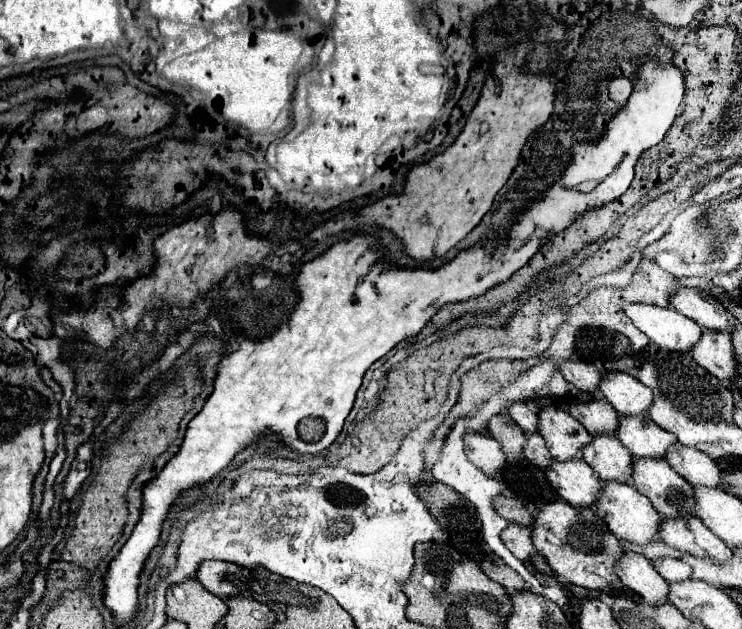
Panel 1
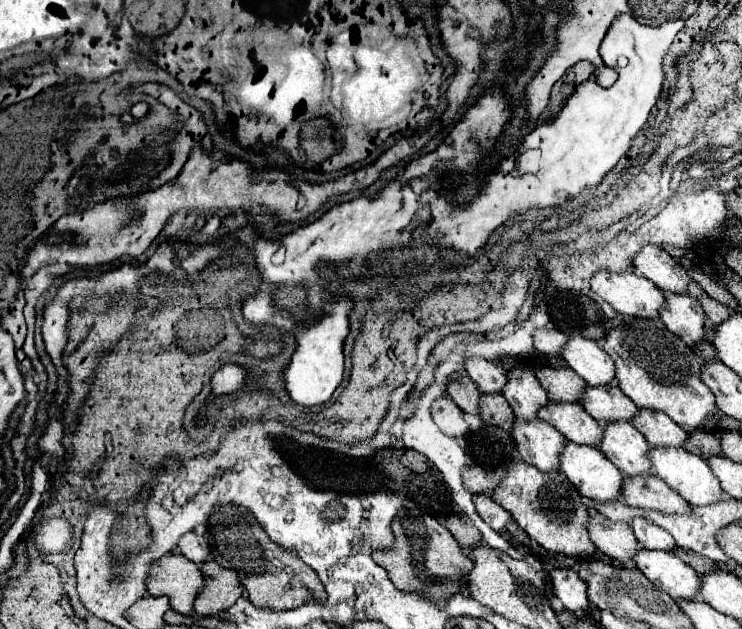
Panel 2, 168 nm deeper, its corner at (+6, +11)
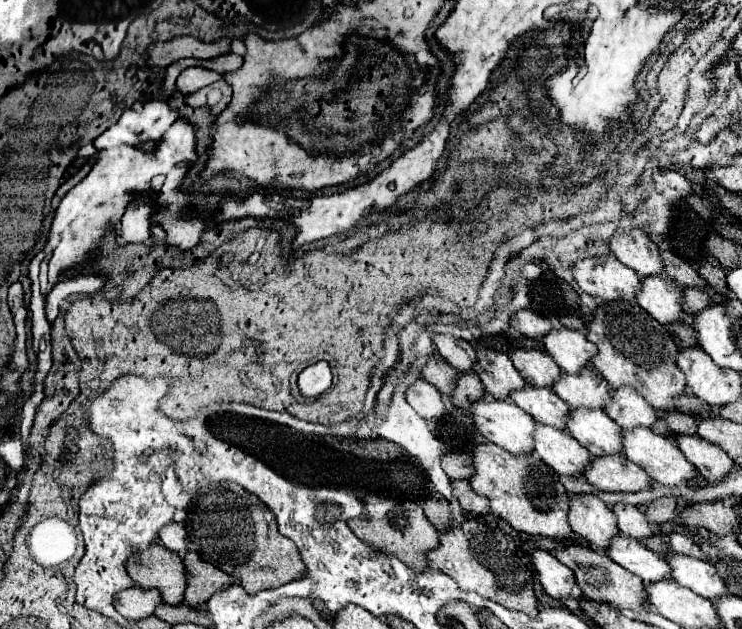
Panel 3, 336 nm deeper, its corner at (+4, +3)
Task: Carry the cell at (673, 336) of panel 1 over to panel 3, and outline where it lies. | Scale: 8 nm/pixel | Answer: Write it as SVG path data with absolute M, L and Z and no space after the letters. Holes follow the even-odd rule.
M615 255L589 257L573 263L573 277L577 285L603 301L635 299L641 279L633 269L627 269Z

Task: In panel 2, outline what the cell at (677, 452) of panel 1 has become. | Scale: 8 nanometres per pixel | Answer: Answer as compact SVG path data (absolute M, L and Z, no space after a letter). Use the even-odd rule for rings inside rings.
M641 411L633 419L633 425L647 437L651 445L661 445L663 449L685 449L689 443L689 433L677 423L669 421L665 413Z

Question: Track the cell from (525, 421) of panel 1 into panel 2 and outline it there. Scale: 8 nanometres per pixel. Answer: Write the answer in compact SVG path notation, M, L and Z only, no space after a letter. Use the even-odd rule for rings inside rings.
M467 359L467 375L479 385L479 389L483 393L501 393L501 387L505 385L505 377L507 377L507 371L497 365L497 363L491 363L491 361L485 361L485 359Z

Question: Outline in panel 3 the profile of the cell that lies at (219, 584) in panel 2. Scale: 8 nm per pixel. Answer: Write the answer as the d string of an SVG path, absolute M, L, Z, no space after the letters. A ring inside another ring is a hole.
M187 551L183 555L183 565L187 571L187 589L185 589L185 603L191 607L197 607L199 603L205 603L207 597L211 597L217 589L229 587L233 583L233 577L223 573L221 569L213 567L211 563L199 559L197 553Z

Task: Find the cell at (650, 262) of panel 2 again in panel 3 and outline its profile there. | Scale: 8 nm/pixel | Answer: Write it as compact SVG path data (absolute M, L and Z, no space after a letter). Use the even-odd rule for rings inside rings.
M637 227L619 229L619 237L611 237L611 253L641 277L663 273L657 245Z

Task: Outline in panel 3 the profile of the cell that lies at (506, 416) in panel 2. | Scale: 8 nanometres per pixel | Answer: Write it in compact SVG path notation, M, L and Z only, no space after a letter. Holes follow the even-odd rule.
M459 373L459 379L457 379L457 387L453 389L453 397L451 397L451 403L455 407L461 407L461 409L469 409L473 401L485 397L485 389L479 381L479 377L475 377L475 373Z

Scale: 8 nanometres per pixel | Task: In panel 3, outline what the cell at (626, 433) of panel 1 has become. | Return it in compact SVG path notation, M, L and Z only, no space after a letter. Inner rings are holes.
M583 369L583 373L569 375L561 373L559 381L553 385L553 391L567 401L569 407L591 407L591 409L605 409L611 403L611 387L603 377L599 377L597 369Z

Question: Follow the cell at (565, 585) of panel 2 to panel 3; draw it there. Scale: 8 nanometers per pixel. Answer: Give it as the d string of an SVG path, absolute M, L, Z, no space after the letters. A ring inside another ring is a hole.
M535 549L531 553L531 563L533 563L533 569L537 571L547 595L551 595L555 599L571 597L575 577L569 567L559 563L549 551L543 551L543 549Z

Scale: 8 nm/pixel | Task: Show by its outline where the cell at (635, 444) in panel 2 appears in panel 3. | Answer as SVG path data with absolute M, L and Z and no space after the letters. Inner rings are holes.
M571 409L567 431L591 455L611 455L621 451L621 429L601 409Z

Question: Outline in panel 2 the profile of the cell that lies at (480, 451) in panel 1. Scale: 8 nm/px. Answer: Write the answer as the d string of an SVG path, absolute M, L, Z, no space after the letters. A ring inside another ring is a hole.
M449 397L433 403L433 421L445 435L451 437L467 437L471 433L471 427L465 421L465 413Z

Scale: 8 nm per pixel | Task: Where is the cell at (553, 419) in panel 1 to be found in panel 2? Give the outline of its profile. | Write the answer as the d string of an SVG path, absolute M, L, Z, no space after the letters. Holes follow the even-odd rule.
M527 367L513 369L507 373L509 381L503 389L503 397L513 407L515 415L523 421L535 421L537 409L549 401L547 393L541 389L541 383L537 381L535 373Z

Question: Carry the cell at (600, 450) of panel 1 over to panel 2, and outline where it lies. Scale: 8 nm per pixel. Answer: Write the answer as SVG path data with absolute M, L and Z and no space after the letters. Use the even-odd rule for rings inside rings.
M549 403L545 409L539 411L539 417L551 423L557 431L561 431L569 441L577 445L595 447L601 445L601 425L593 421L581 409L579 403Z

